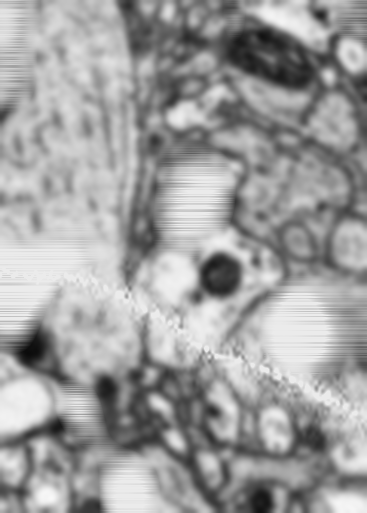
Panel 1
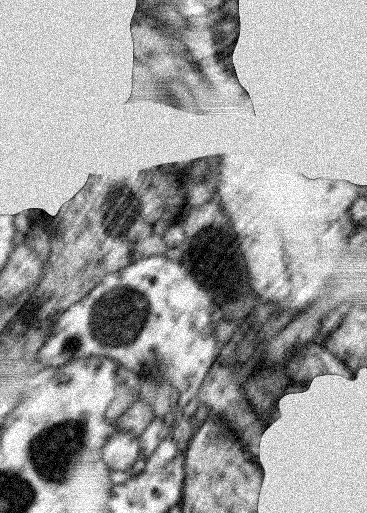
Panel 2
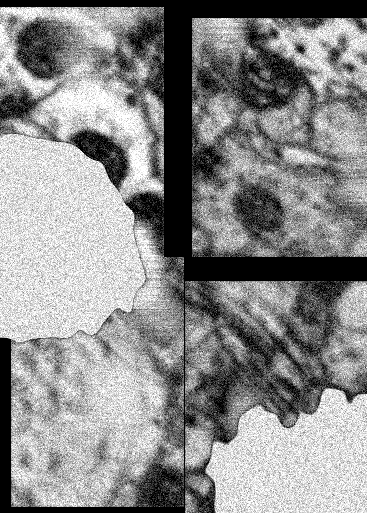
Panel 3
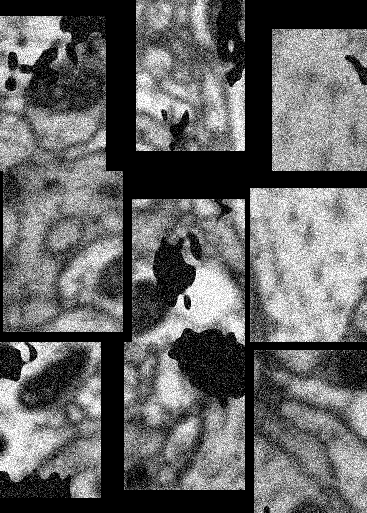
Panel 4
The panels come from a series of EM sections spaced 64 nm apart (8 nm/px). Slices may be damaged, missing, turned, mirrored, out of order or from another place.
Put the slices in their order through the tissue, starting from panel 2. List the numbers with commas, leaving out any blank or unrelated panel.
2, 3, 4, 1

